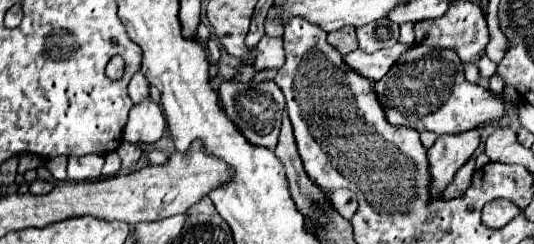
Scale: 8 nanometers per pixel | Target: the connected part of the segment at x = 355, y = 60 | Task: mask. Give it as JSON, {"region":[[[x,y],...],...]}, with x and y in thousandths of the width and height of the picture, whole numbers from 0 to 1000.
{"region":[[[740,180],[721,205],[706,205],[699,221],[687,221],[680,205],[661,205],[646,230],[646,262],[657,270],[657,287],[669,287],[669,303],[680,303],[691,328],[710,328],[721,295],[728,295],[728,270],[758,213],[762,189]]]}

